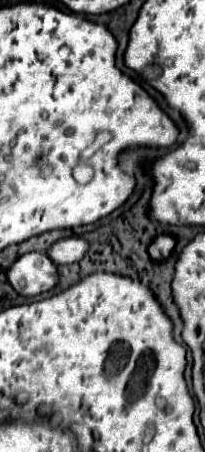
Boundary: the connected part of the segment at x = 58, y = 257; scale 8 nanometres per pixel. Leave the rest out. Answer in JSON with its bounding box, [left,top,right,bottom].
[46,237,88,265]

